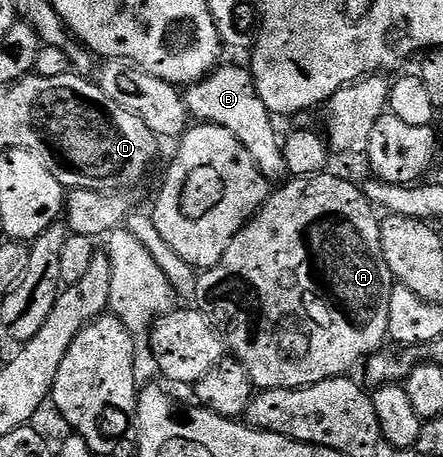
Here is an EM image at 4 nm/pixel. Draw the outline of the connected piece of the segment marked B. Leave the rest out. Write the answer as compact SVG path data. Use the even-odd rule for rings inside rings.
M225 65L216 68L215 72L186 90L187 112L196 122L220 125L225 132L231 133L241 143L241 147L249 151L253 163L263 172L268 182L282 182L288 176L288 171L281 133L275 130L271 122L274 121L273 114L265 107L265 103L261 103L250 72L246 68Z

